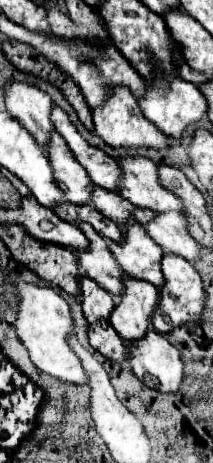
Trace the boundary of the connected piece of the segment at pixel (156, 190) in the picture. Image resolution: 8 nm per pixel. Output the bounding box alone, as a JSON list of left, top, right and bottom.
[119,155,183,211]

